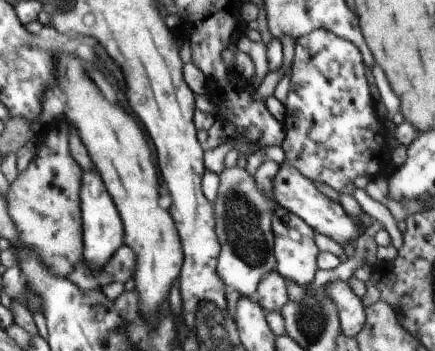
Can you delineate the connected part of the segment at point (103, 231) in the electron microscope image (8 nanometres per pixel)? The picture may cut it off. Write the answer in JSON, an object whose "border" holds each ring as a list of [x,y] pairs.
{"border":[[[84,170],[83,172],[84,194],[80,194],[80,198],[84,198],[83,250],[88,250],[88,254],[83,254],[83,258],[88,258],[88,266],[94,272],[100,272],[110,262],[114,252],[122,246],[124,228],[122,228],[122,220],[118,216],[118,210],[110,198],[110,194],[106,192],[100,176],[92,170]]]}

